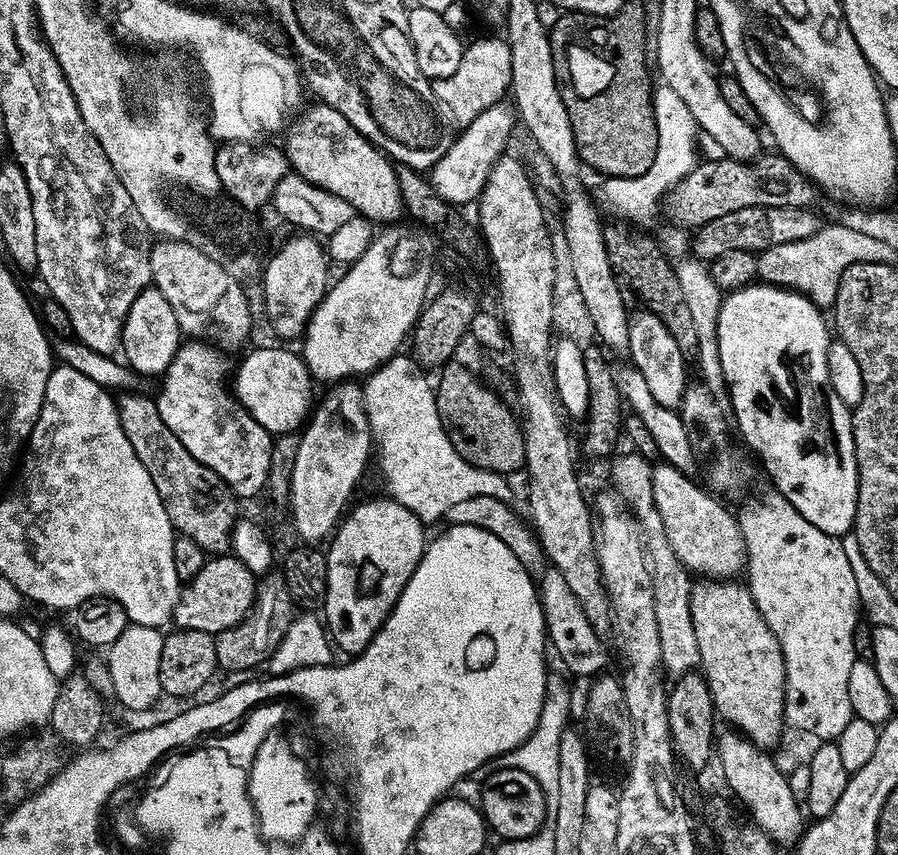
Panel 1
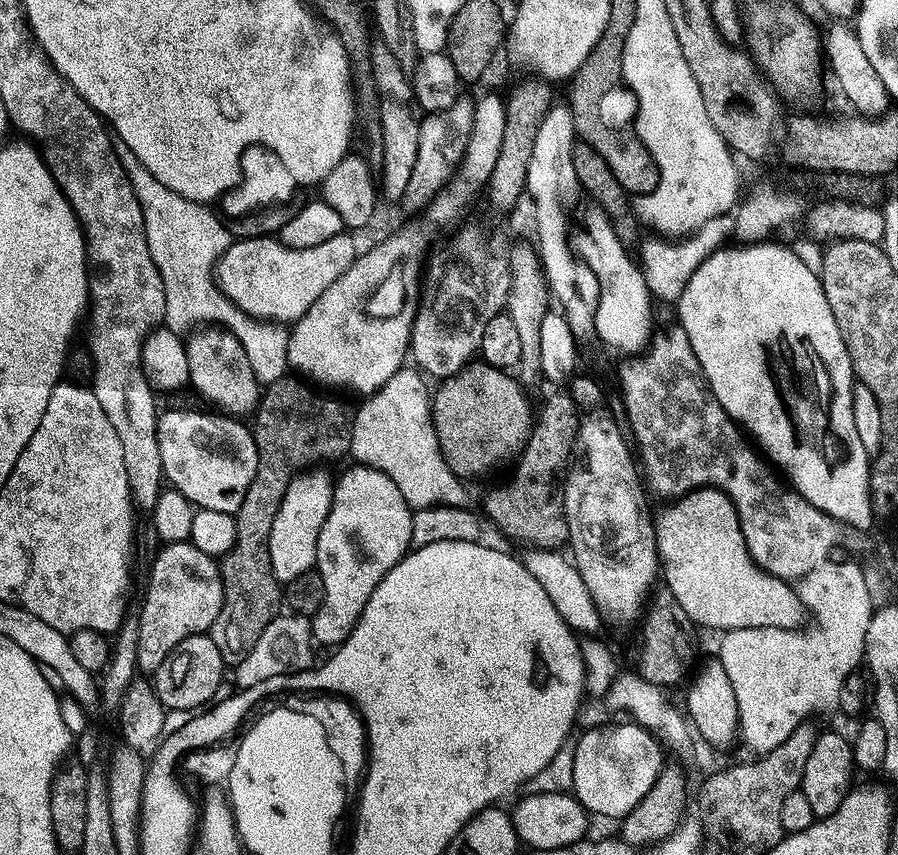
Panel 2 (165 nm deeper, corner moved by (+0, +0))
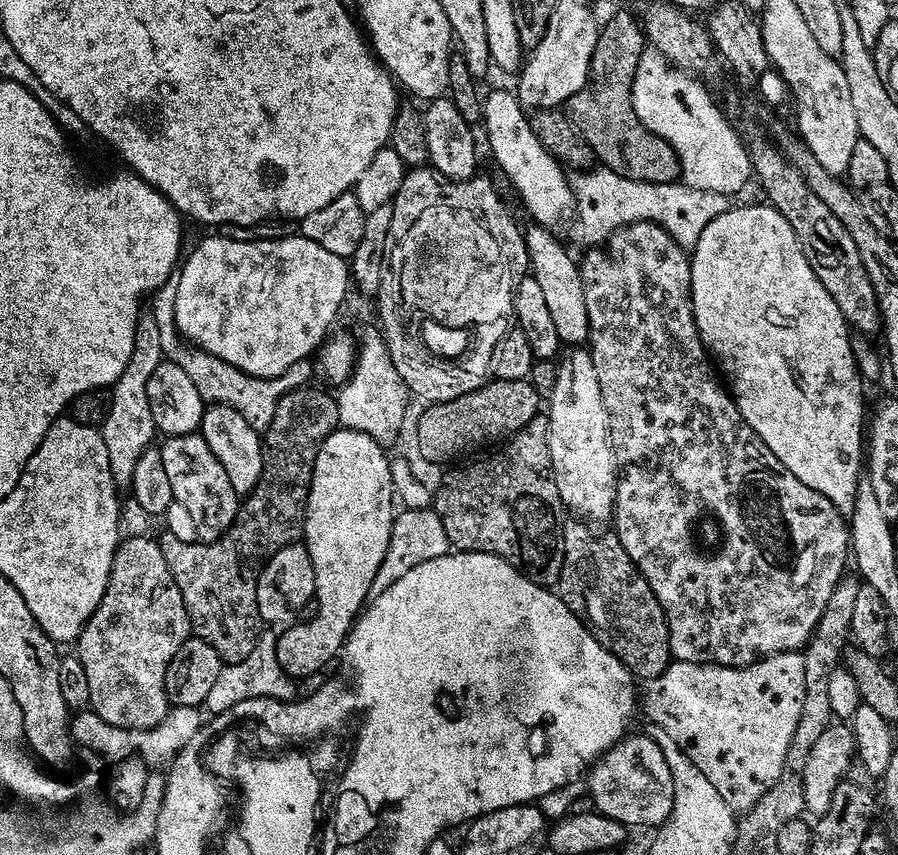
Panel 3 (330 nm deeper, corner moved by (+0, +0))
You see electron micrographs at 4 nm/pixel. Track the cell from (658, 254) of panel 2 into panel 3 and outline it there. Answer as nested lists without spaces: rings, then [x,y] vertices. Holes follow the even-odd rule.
[[[603,166],[577,171],[570,183],[575,200],[574,216],[577,216],[576,232],[580,241],[592,244],[588,246],[607,243],[608,237],[624,225],[650,221],[662,226],[681,248],[690,250],[706,226],[728,208],[727,197],[717,192],[698,190],[682,182],[638,182]]]

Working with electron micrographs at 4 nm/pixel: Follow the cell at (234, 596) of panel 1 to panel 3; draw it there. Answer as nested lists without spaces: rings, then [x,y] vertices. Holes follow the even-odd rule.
[[[132,536],[129,540],[119,541],[108,582],[106,608],[107,604],[114,622],[108,623],[100,634],[104,639],[104,649],[100,652],[96,672],[94,668],[90,701],[95,712],[105,712],[111,707],[112,688],[163,687],[168,665],[193,635],[192,619],[162,554],[159,539]]]

